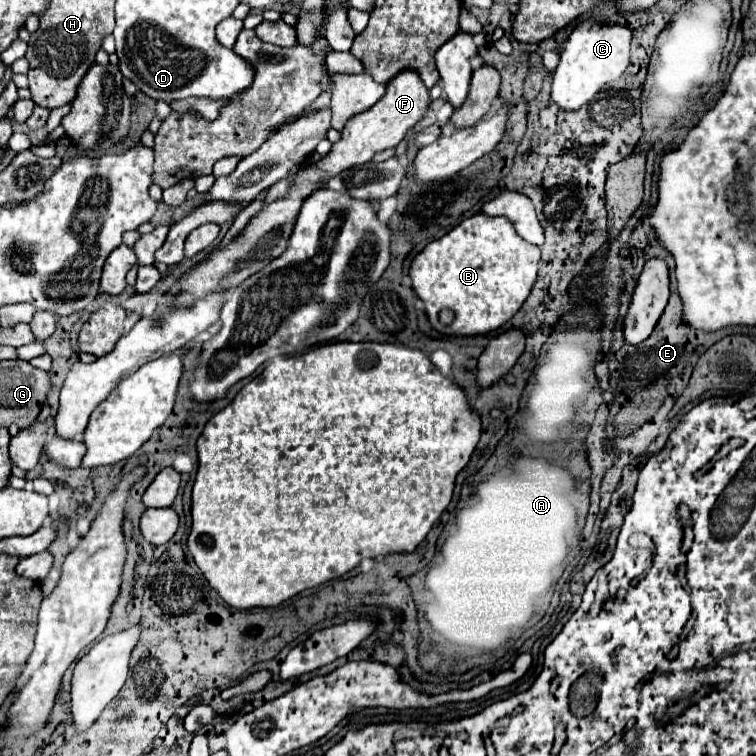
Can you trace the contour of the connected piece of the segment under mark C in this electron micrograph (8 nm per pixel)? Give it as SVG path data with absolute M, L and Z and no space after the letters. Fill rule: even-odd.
M590 19L580 23L560 49L560 63L554 71L550 101L564 111L578 111L610 81L618 81L630 63L630 29L624 25L600 25Z

